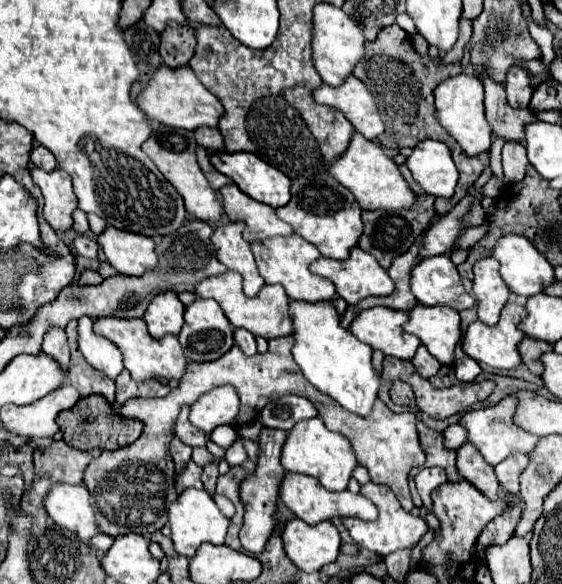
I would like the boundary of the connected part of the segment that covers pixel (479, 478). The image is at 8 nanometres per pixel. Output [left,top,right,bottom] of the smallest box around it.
[456,441,498,499]

